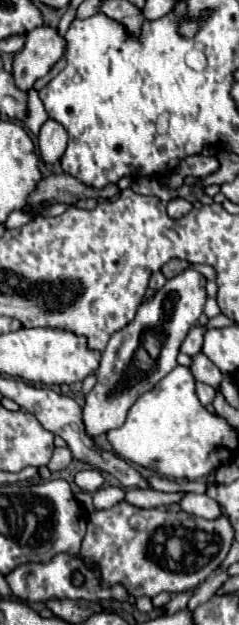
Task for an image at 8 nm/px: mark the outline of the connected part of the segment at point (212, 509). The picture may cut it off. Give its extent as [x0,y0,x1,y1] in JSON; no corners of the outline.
[179,494,223,520]

